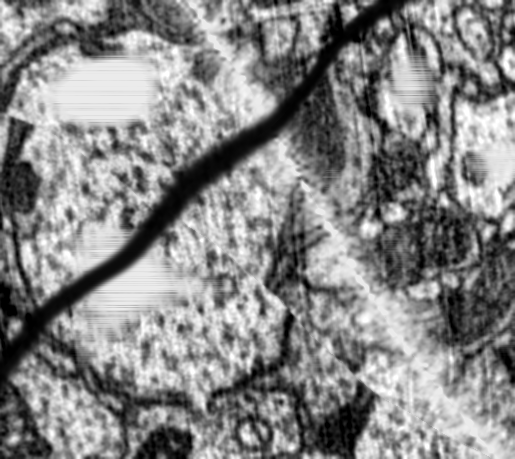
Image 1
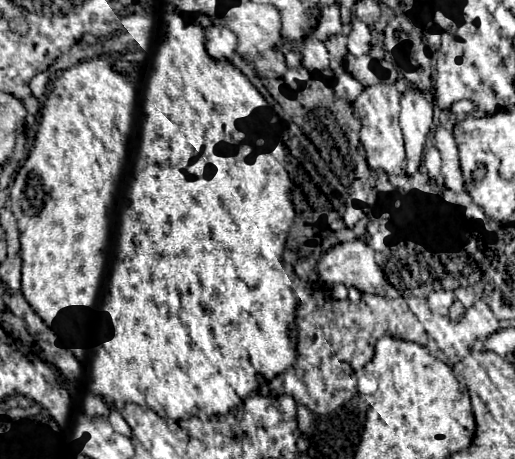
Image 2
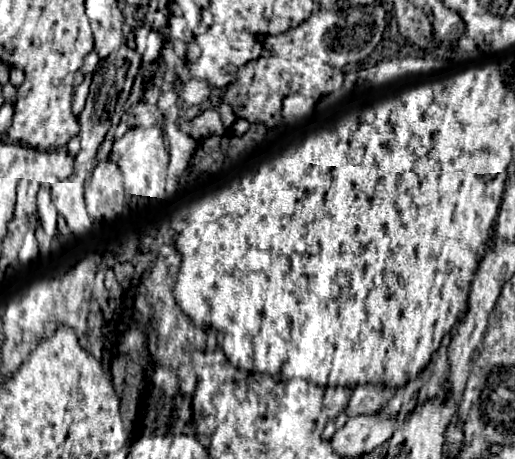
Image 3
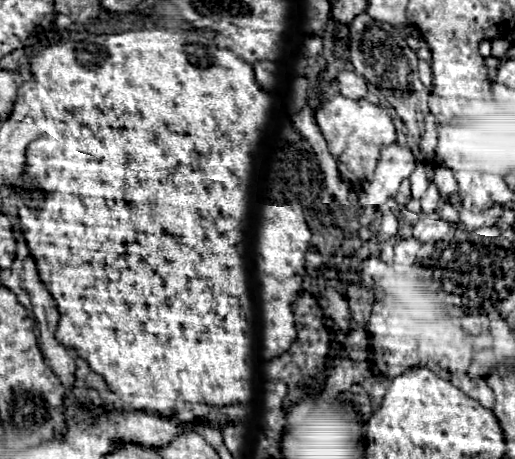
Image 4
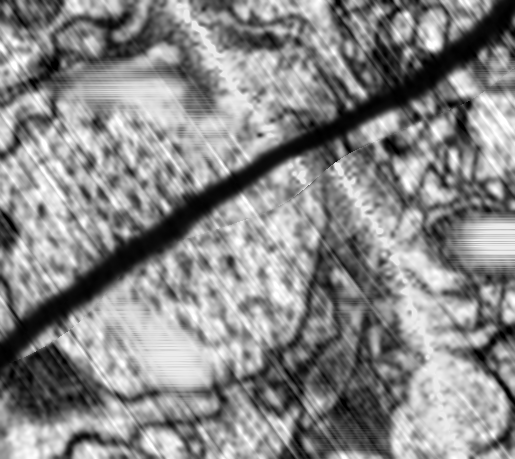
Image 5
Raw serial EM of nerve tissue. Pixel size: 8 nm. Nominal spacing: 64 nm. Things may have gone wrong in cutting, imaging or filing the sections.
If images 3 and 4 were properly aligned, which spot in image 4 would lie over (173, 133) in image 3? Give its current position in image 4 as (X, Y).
(313, 100)

